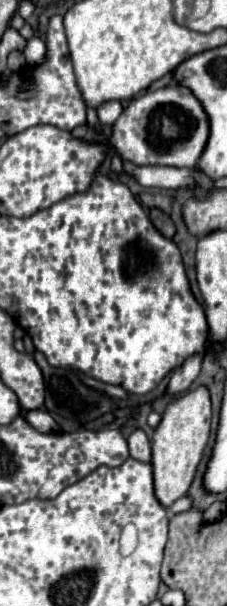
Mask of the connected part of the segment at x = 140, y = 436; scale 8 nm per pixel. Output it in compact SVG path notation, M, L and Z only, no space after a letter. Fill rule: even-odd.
M134 430L130 436L128 436L128 450L130 450L130 456L140 460L140 462L150 462L150 440L146 438L144 430Z

